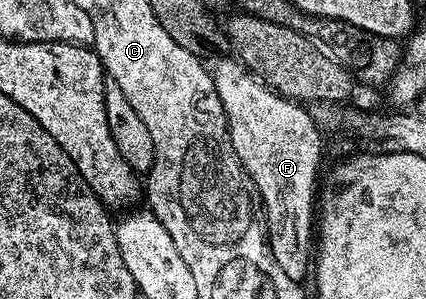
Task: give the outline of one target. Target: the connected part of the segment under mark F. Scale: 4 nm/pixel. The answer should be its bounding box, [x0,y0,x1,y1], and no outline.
[209,58,323,282]

